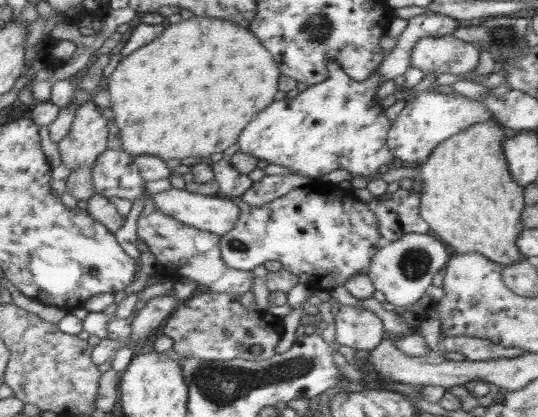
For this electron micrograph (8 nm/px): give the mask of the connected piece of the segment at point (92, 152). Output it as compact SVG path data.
M93 100L83 103L75 111L72 117L72 125L68 135L57 143L57 148L60 152L60 157L57 162L63 163L71 171L75 167L92 167L96 158L106 149L108 145L108 119L102 116L100 108Z

